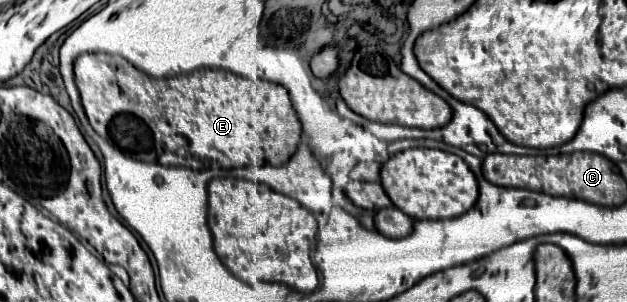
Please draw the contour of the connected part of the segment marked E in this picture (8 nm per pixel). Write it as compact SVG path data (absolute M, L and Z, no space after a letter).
M104 52L80 54L74 62L74 78L90 126L100 138L114 146L120 144L120 150L134 160L186 166L192 170L204 170L212 164L222 168L260 168L264 164L284 164L284 160L296 152L300 140L302 128L288 98L288 90L268 80L254 82L226 70L196 70L176 78L152 78L122 56Z

